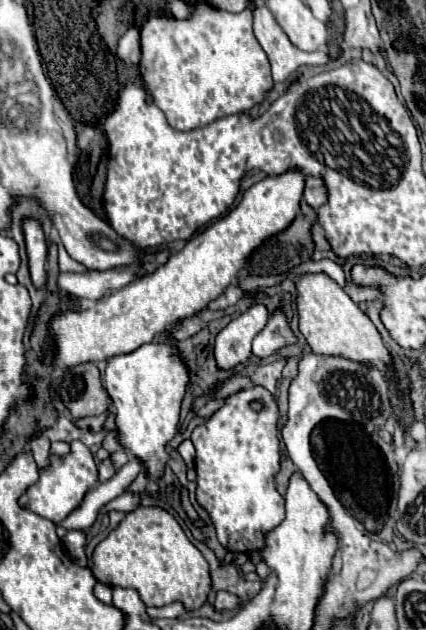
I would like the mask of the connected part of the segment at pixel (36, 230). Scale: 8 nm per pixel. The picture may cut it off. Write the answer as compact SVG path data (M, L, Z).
M23 218L21 220L23 236L25 236L25 248L27 248L27 266L35 288L45 290L47 284L47 240L43 226L37 218Z

